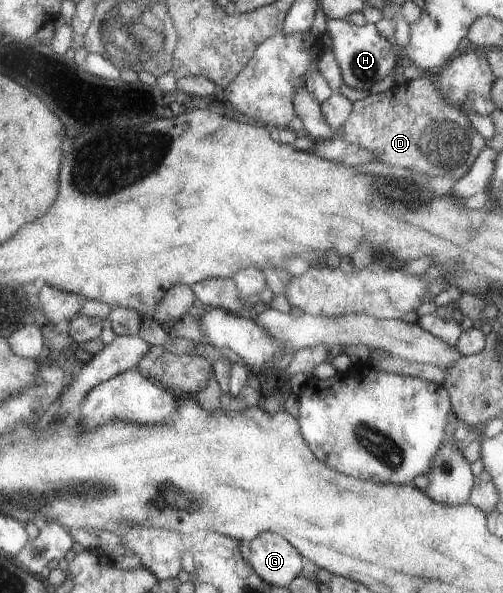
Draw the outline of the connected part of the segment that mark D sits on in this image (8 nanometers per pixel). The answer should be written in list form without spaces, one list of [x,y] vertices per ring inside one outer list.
[[[425,74],[416,80],[408,80],[400,85],[394,83],[385,91],[368,93],[366,97],[353,101],[350,115],[344,120],[341,128],[341,139],[344,142],[366,149],[378,163],[410,169],[422,175],[452,175],[456,180],[470,169],[474,159],[485,148],[485,139],[471,126],[467,115],[442,101],[432,80]]]

